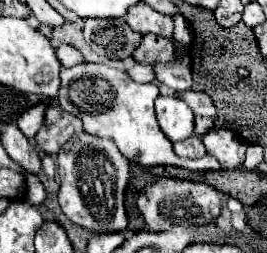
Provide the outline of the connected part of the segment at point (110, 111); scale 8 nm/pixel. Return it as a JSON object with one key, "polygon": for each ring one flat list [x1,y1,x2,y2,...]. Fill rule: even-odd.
{"polygon":[[79,63,69,69,61,69,61,87,57,93,57,105,79,117,83,121,83,129,91,135,109,137,117,143,119,151,131,161,141,167,155,167,155,165,175,165,185,167,191,171,219,170,219,161,213,156,205,155,201,159,181,159,173,153,171,141,163,137,155,111,153,101,157,99,159,89,155,83,135,83,129,79,125,71,109,69,97,63]]}

